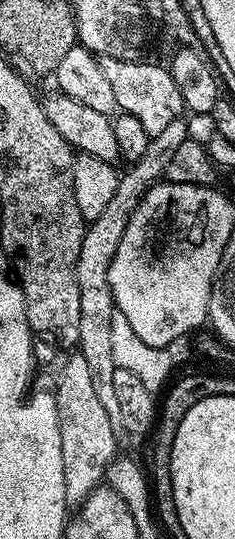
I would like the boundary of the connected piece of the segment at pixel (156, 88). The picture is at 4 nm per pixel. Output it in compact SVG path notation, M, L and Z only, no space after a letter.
M112 55L98 57L100 71L104 71L108 84L112 86L112 92L116 94L118 109L133 115L135 119L140 119L144 131L148 131L150 137L155 137L160 135L160 131L164 131L164 127L168 127L168 123L177 121L183 116L184 106L169 68L165 64L153 65L146 60L125 61L112 59Z

